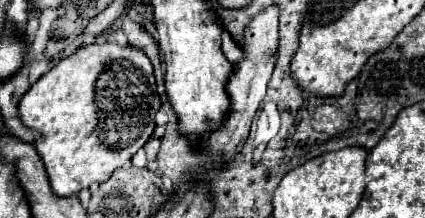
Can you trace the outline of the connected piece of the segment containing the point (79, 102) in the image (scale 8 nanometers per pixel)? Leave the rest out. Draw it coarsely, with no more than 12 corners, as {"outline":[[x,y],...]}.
{"outline":[[94,42],[20,100],[52,192],[106,182],[148,142],[148,56]]}

